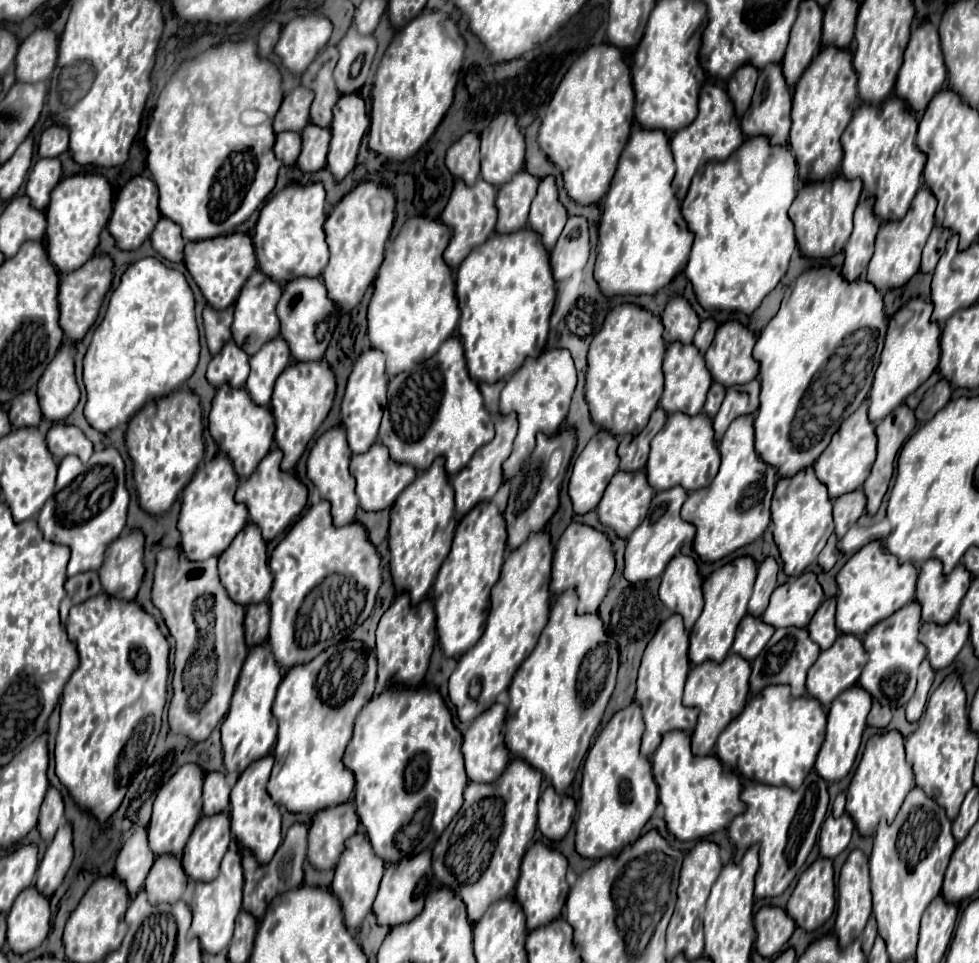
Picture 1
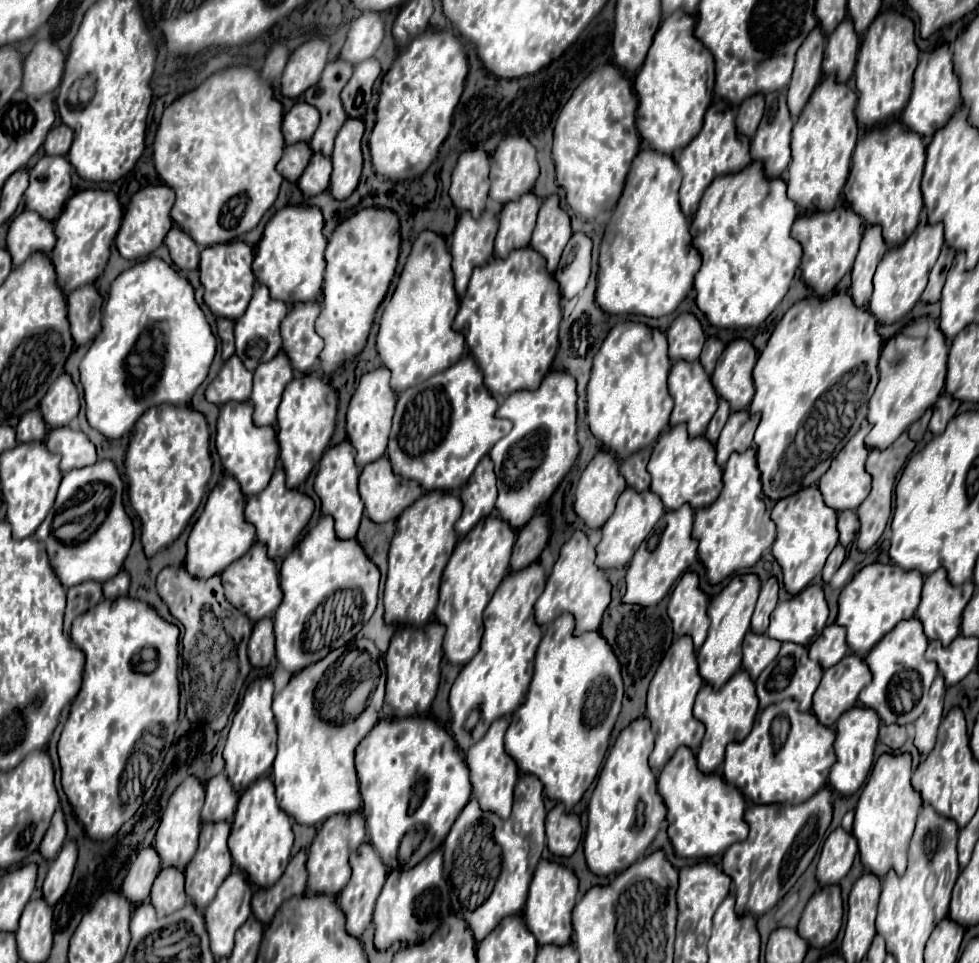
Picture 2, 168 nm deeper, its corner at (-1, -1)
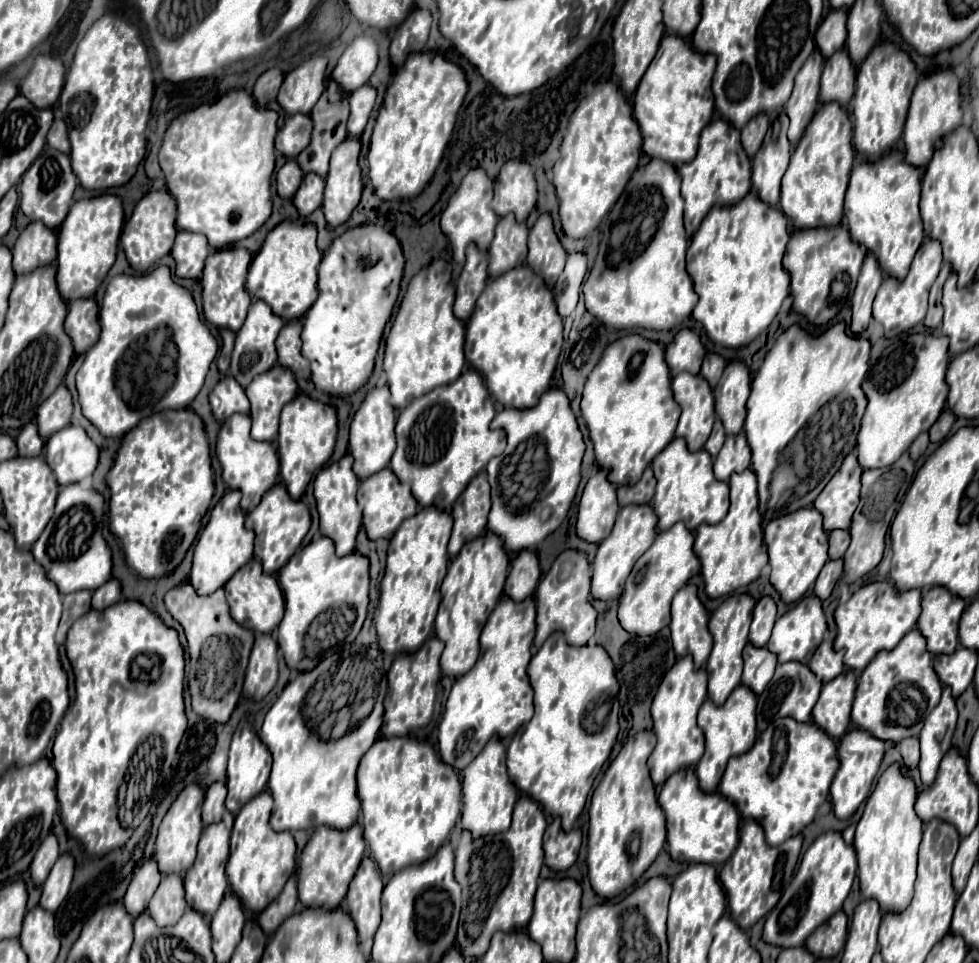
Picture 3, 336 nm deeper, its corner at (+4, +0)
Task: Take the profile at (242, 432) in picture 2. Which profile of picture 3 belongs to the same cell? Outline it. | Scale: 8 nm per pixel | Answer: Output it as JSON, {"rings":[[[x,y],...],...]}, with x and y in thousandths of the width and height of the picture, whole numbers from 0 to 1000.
{"rings":[[[239,429],[237,433],[233,433],[223,450],[221,456],[221,475],[227,483],[227,497],[235,508],[245,508],[247,518],[245,518],[245,526],[249,531],[259,529],[261,520],[266,520],[266,516],[284,499],[284,470],[282,464],[276,458],[261,458],[255,454],[255,433],[247,431],[247,429]]]}

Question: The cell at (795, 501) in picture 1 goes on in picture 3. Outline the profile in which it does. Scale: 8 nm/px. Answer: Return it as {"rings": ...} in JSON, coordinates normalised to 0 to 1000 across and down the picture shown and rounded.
{"rings":[[[819,526],[811,533],[789,539],[780,549],[784,580],[787,580],[787,603],[797,616],[801,626],[813,626],[831,607],[838,591],[846,583],[846,551],[840,545],[840,535],[831,526]]]}

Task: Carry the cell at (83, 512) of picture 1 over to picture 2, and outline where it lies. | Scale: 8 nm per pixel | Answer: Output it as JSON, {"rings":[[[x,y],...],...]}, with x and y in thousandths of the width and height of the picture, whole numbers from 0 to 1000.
{"rings":[[[113,478],[73,488],[64,494],[54,534],[38,550],[38,561],[46,565],[52,588],[66,611],[85,604],[109,604],[130,579],[136,563],[136,546],[126,530],[126,501]]]}

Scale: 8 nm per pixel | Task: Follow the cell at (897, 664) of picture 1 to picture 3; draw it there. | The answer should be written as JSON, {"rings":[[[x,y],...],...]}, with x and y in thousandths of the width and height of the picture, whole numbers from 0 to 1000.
{"rings":[[[932,653],[919,664],[919,668],[913,674],[895,678],[895,682],[878,699],[876,715],[874,715],[874,724],[872,724],[872,732],[870,732],[870,751],[878,757],[889,759],[897,767],[907,767],[907,769],[917,772],[923,765],[940,761],[940,753],[944,749],[946,734],[952,728],[956,732],[956,728],[960,726],[960,718],[962,718],[962,711],[952,695],[952,680],[946,676],[946,664],[938,653]]]}

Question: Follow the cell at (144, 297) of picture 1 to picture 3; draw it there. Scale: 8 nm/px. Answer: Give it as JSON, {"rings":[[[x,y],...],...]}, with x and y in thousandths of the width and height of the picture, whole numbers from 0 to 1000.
{"rings":[[[170,275],[147,286],[118,286],[112,290],[102,319],[102,352],[88,364],[78,389],[78,404],[86,433],[106,452],[125,454],[147,433],[168,425],[188,425],[196,418],[223,367],[223,356],[204,333],[194,302],[178,294]]]}

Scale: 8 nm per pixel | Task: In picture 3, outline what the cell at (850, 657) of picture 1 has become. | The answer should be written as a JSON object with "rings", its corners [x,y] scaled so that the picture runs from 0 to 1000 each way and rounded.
{"rings":[[[864,695],[850,707],[842,709],[838,724],[829,736],[831,751],[852,767],[858,767],[868,753],[874,705],[874,699],[870,695]]]}

